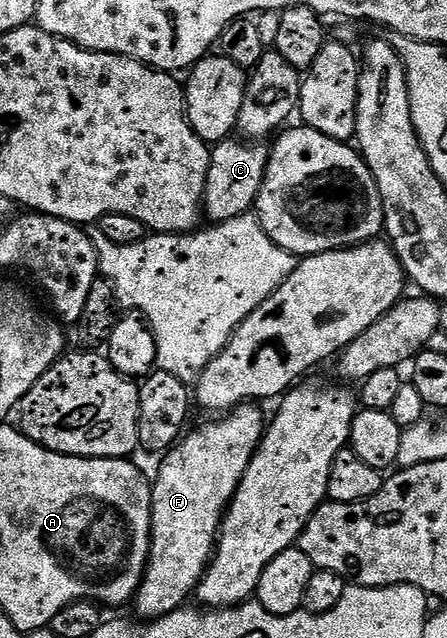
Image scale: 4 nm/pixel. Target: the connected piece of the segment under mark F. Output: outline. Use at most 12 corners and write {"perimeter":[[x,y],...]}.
{"perimeter":[[256,403],[164,453],[142,621],[192,597],[267,427]]}

